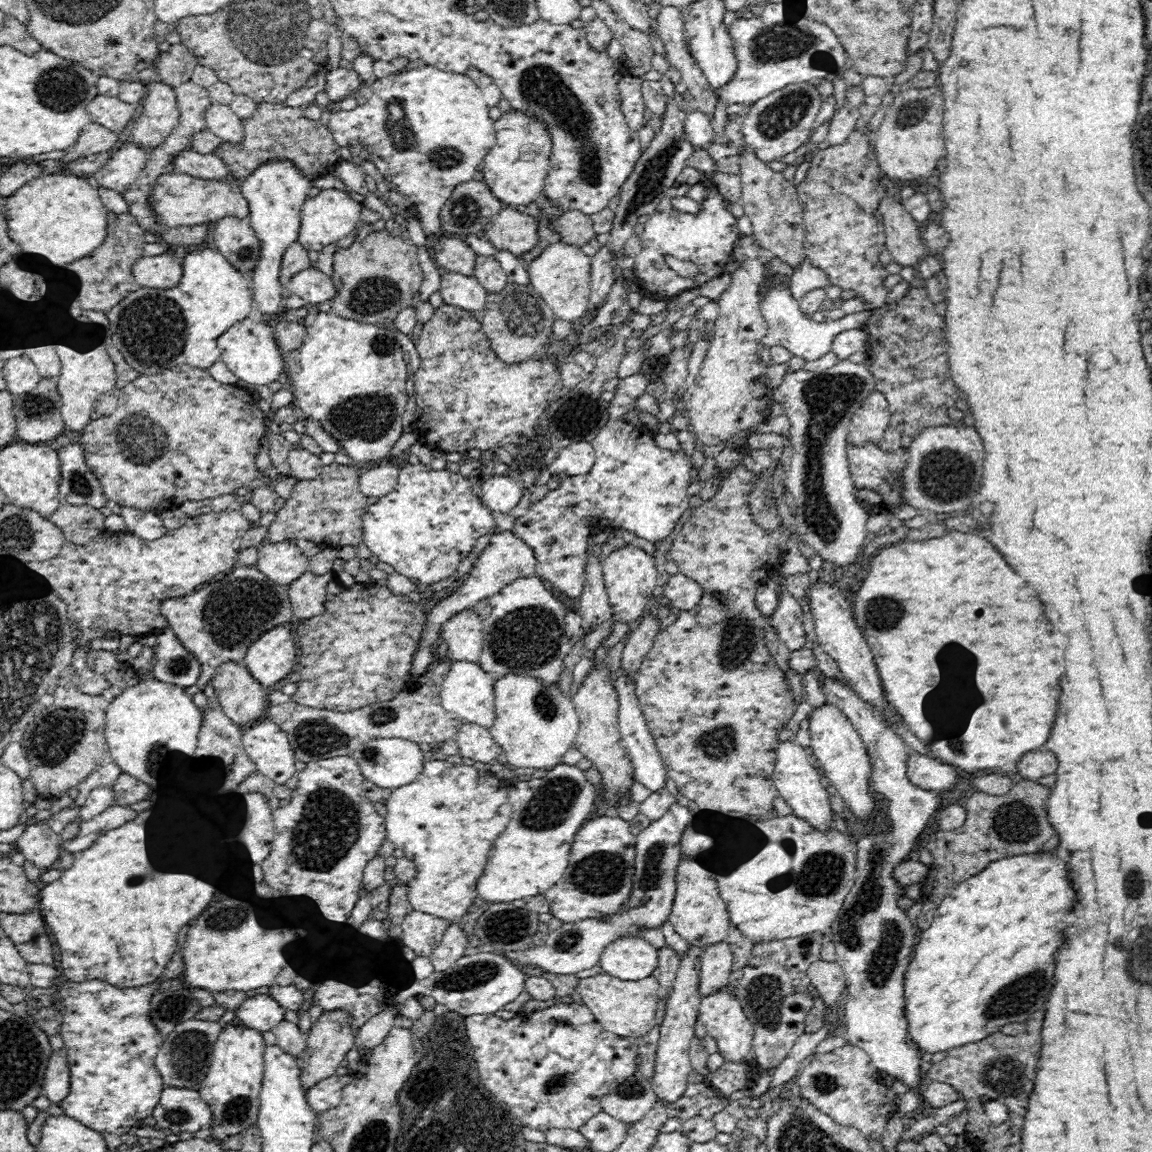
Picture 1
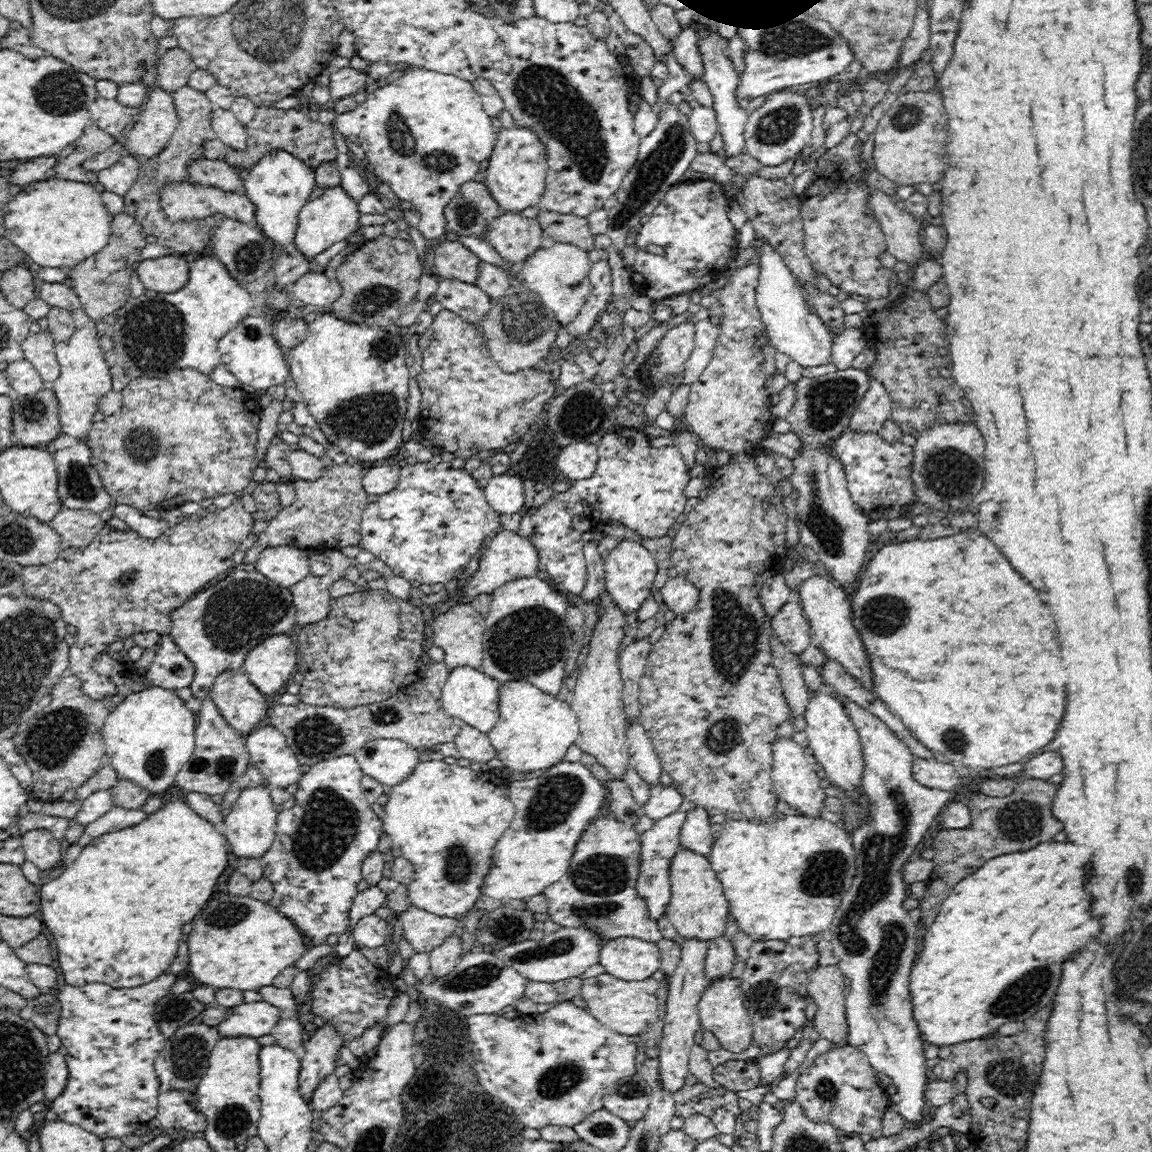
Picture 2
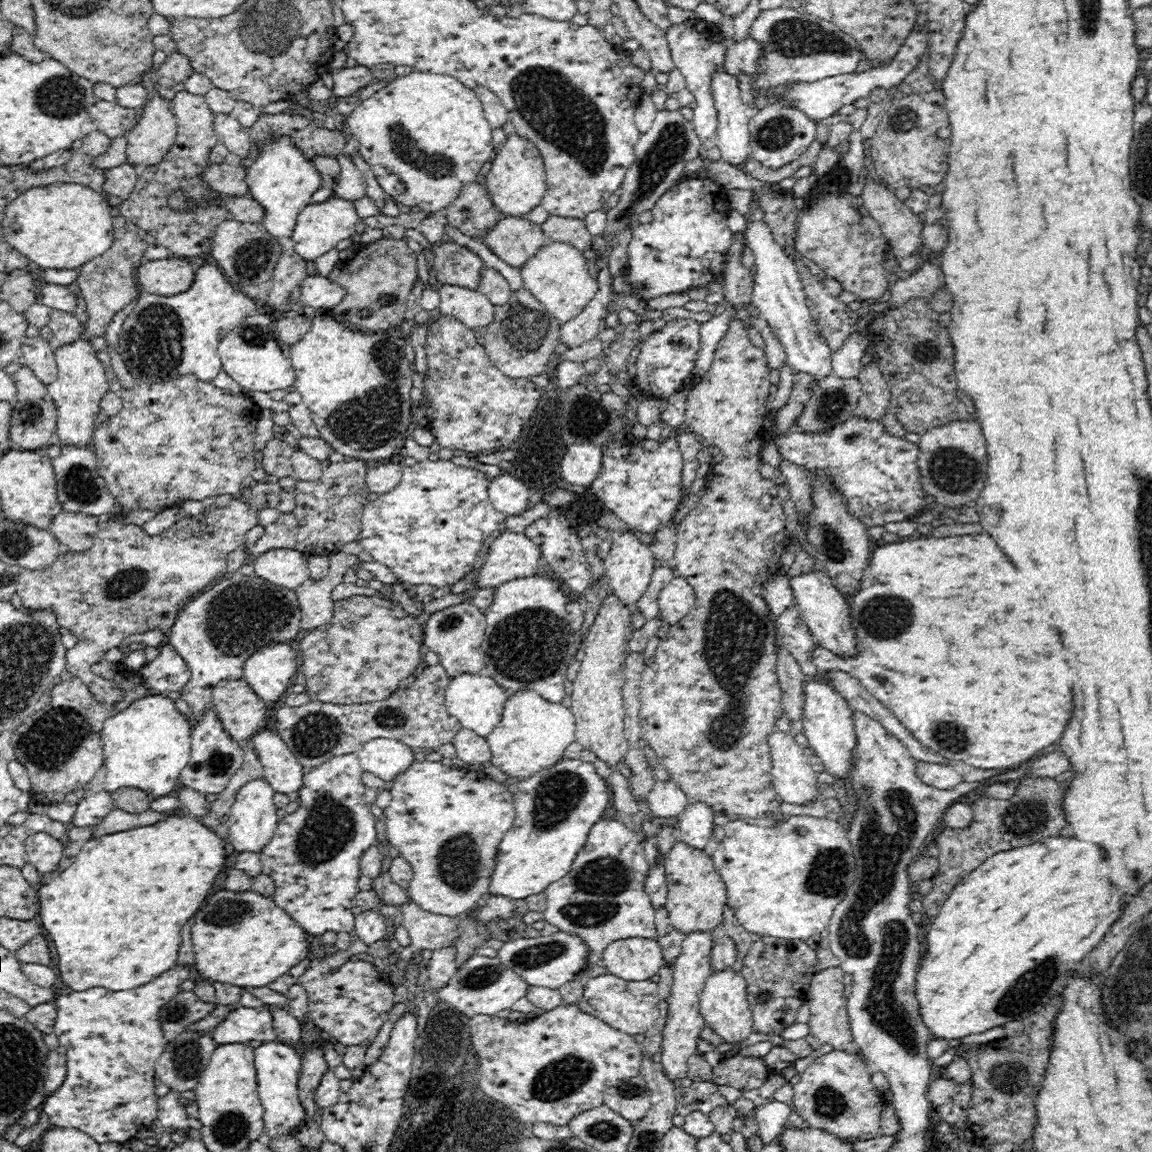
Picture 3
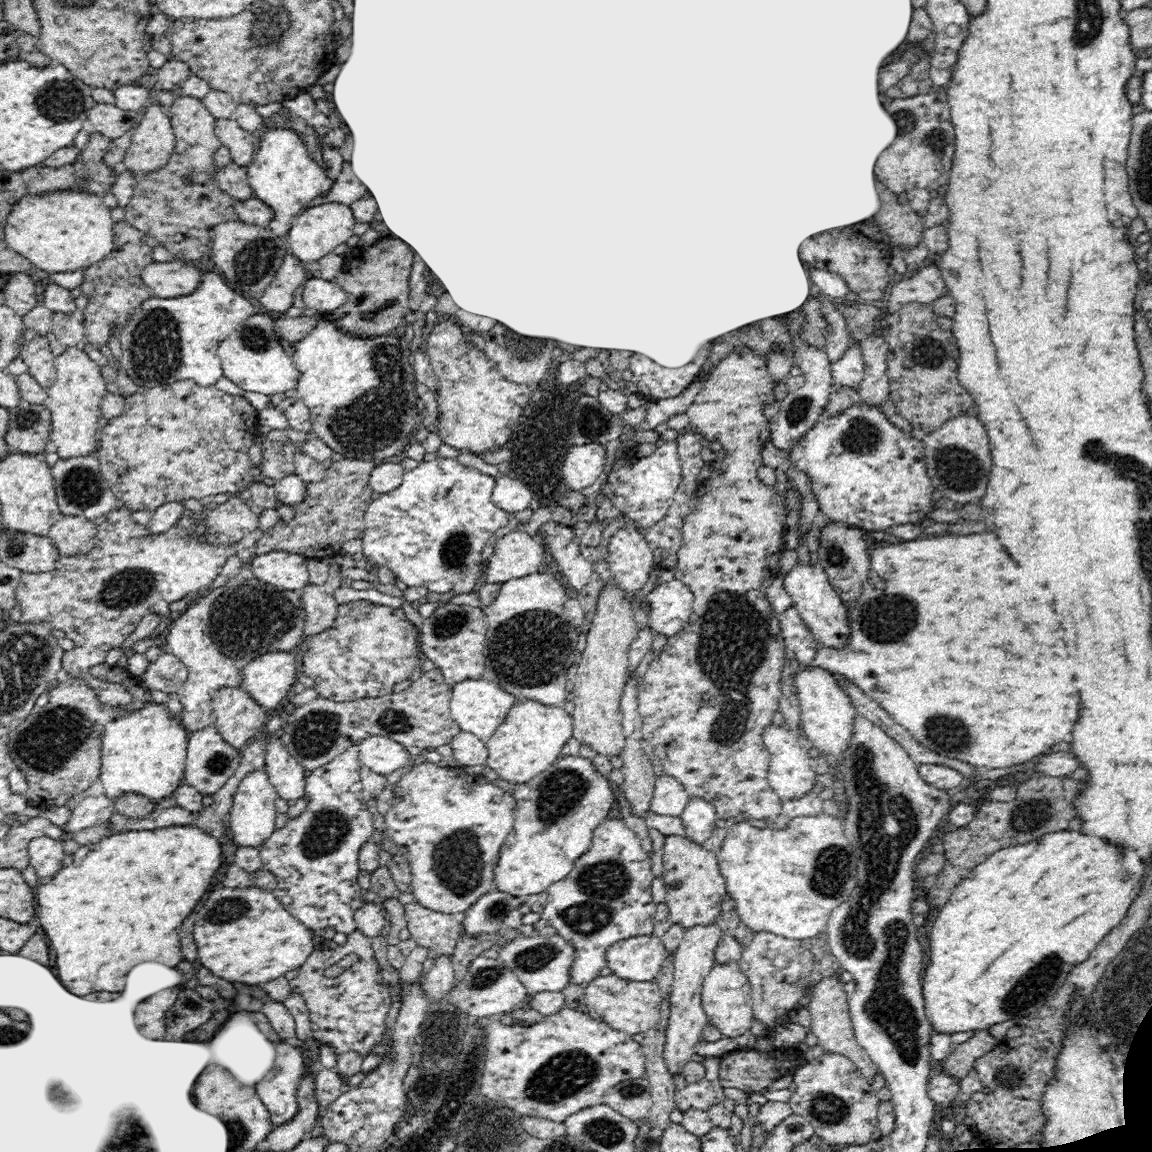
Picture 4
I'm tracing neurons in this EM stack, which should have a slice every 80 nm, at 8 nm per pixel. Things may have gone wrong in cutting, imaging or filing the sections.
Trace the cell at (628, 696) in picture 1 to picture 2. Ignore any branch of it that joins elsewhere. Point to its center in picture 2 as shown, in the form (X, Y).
(643, 756)

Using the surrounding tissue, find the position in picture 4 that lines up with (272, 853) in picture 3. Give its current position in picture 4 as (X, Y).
(272, 853)

